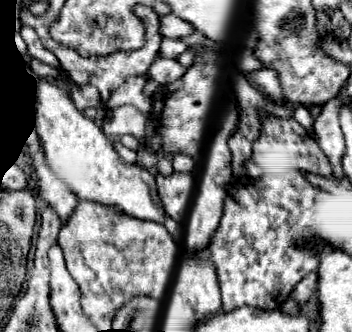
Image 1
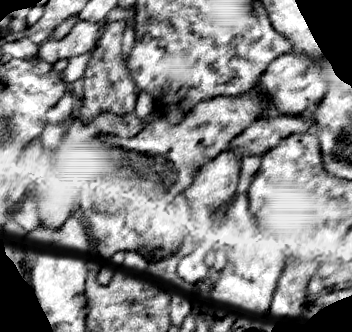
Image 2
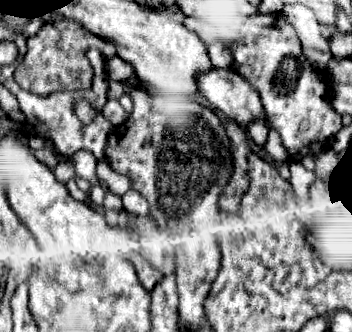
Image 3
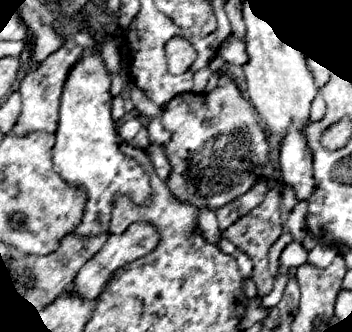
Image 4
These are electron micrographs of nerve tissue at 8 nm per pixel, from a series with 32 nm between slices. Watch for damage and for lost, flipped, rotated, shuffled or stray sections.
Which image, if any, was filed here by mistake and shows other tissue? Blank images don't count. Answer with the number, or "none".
none

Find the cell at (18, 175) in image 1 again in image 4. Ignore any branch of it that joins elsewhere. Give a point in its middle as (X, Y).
(3, 73)

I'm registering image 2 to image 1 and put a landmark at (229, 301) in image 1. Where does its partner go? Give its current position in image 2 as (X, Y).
(275, 49)

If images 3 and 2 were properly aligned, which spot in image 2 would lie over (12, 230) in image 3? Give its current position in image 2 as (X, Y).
(284, 296)

